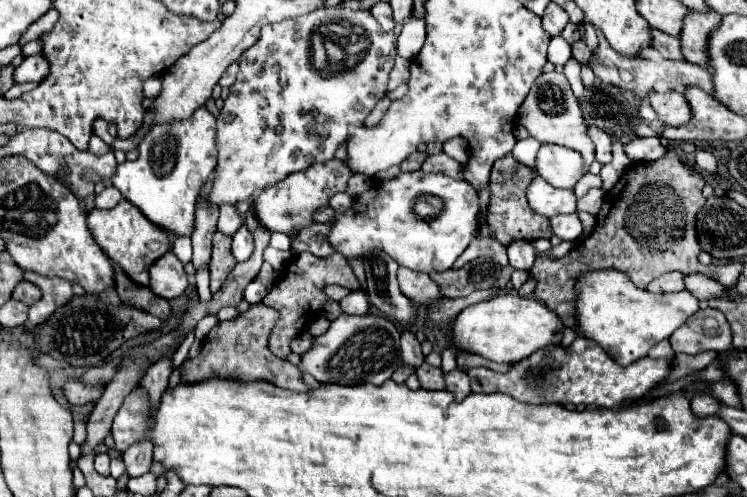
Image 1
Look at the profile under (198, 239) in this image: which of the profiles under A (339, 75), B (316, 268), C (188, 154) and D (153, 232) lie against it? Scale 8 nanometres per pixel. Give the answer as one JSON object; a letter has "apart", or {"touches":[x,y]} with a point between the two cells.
{"A":{"touches":[208,199]},"B":"apart","C":{"touches":[195,214]},"D":"apart"}

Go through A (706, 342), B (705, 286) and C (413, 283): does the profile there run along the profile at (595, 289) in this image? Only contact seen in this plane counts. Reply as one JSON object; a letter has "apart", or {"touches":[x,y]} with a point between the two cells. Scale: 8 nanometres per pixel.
{"A":{"touches":[684,322]},"B":{"touches":[692,294]},"C":"apart"}

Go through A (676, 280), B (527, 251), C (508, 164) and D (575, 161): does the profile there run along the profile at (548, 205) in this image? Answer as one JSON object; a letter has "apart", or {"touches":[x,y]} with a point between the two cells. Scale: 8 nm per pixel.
{"A":"apart","B":"apart","C":{"touches":[528,202]},"D":{"touches":[550,183]}}

